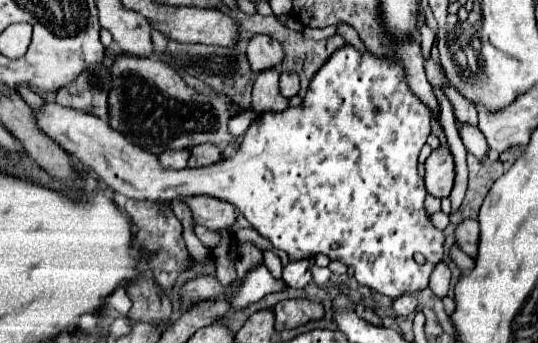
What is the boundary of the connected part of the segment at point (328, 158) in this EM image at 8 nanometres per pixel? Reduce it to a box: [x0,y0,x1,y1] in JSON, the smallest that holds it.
[36,44,444,298]

